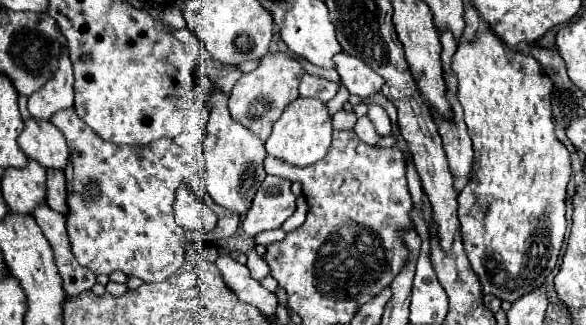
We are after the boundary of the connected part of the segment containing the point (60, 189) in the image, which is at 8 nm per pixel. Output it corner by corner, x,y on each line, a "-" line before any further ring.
48,170
46,178
48,186
48,206
62,216
68,216
68,204
66,204
66,178
62,170

